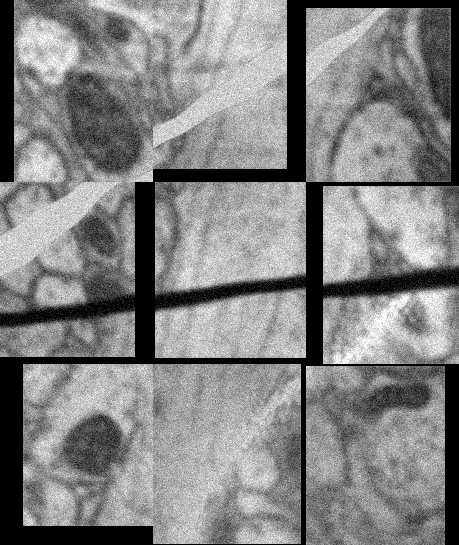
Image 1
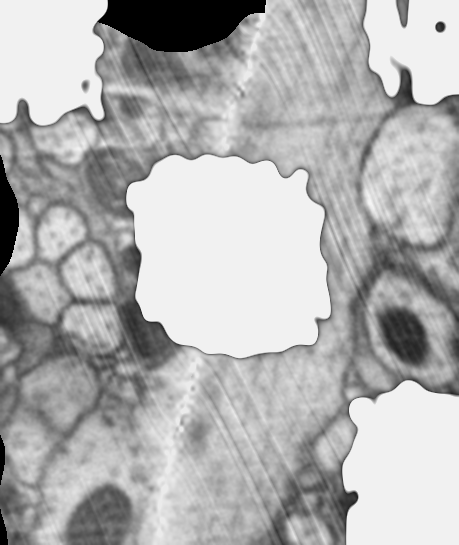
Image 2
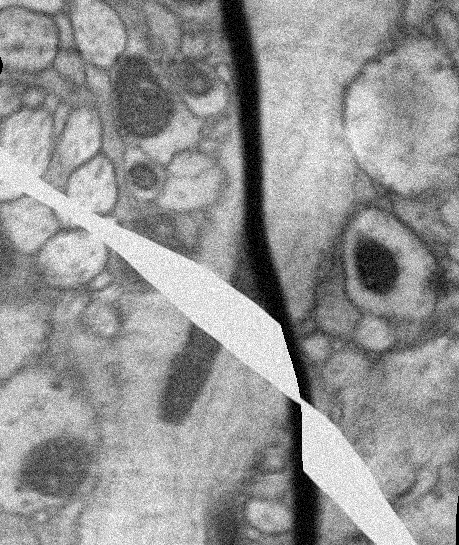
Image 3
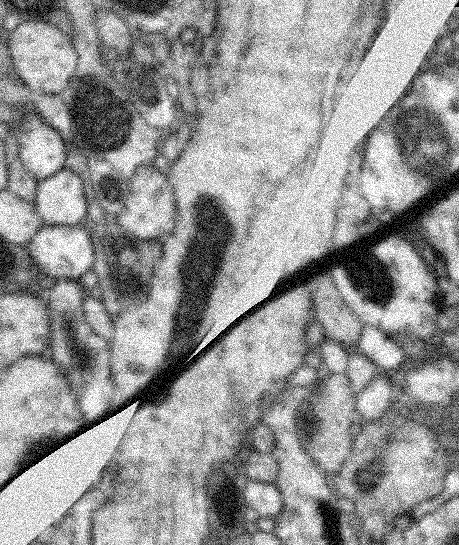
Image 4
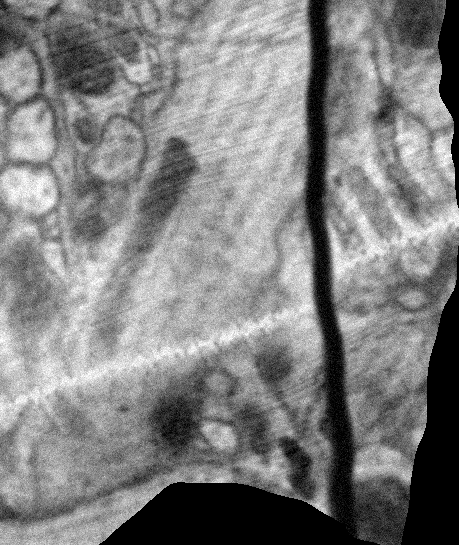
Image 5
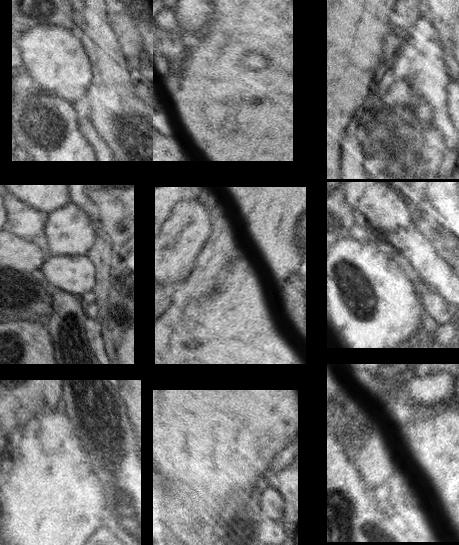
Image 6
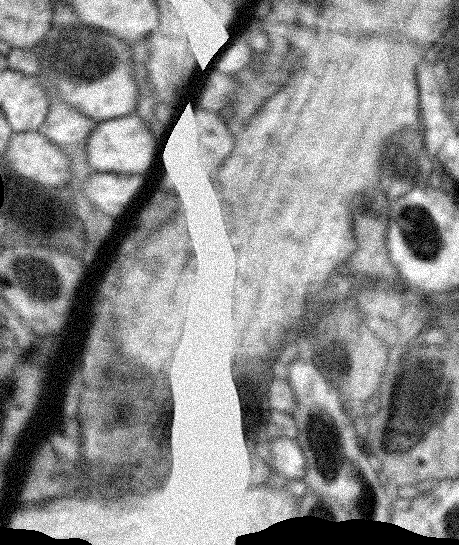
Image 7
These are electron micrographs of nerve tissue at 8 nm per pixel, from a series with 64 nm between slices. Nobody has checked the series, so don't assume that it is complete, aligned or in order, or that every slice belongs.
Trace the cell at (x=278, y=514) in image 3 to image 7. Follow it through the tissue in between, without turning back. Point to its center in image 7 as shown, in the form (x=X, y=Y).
(x=289, y=463)

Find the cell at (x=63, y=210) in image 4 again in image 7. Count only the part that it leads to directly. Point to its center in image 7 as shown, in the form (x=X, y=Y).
(x=123, y=143)

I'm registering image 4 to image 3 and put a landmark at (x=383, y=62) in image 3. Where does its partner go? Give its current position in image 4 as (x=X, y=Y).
(x=403, y=104)

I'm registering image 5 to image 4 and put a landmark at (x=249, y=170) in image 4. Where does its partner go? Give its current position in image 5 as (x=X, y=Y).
(x=213, y=118)

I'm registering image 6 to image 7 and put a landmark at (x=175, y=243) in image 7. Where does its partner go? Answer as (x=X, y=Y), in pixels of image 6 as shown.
(x=170, y=337)

